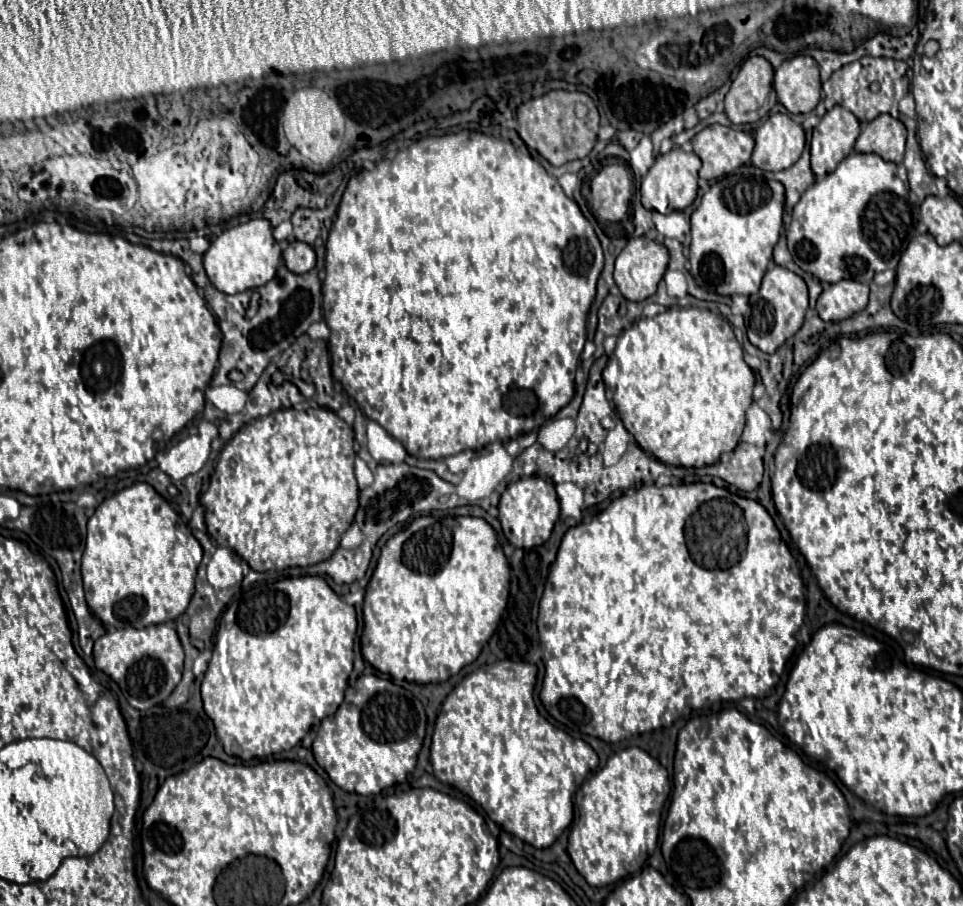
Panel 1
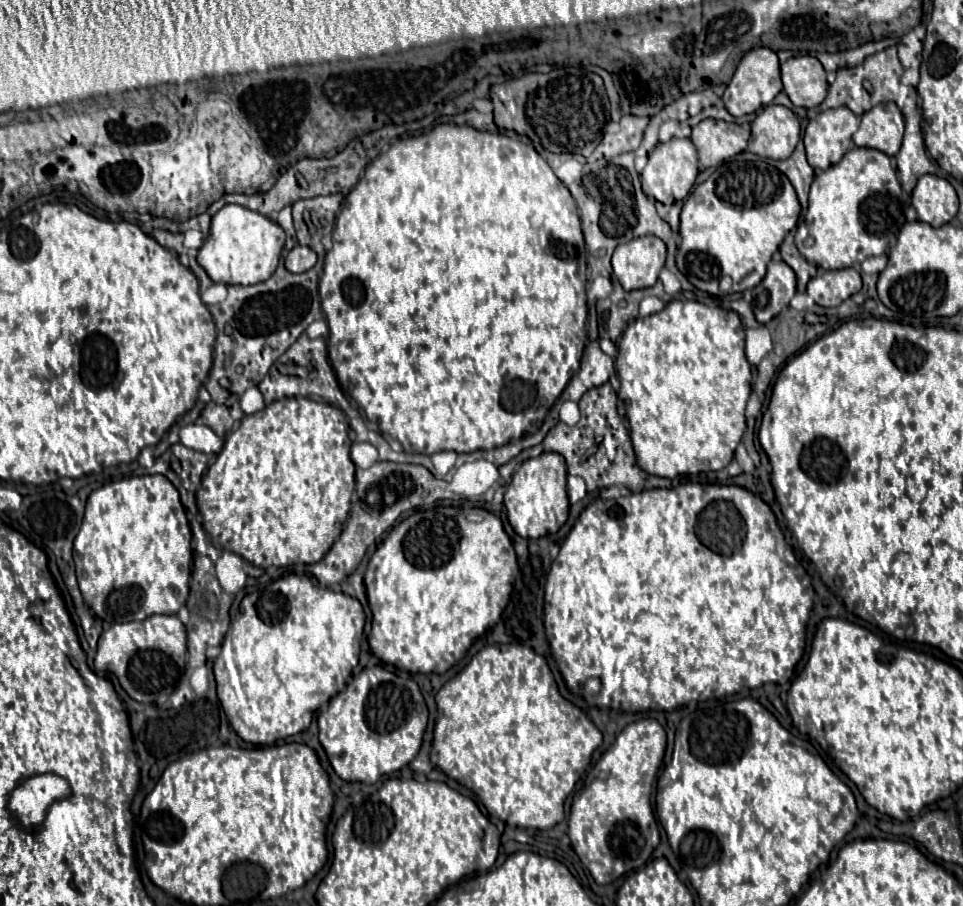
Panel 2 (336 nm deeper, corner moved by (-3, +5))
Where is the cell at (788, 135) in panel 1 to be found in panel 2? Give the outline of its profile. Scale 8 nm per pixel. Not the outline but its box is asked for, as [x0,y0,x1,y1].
[748,105,800,159]

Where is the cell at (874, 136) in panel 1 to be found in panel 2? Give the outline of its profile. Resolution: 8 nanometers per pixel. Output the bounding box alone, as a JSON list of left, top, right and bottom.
[852,105,904,155]

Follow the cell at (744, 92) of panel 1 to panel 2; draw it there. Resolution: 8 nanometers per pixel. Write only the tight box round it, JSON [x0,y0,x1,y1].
[724,47,782,117]

